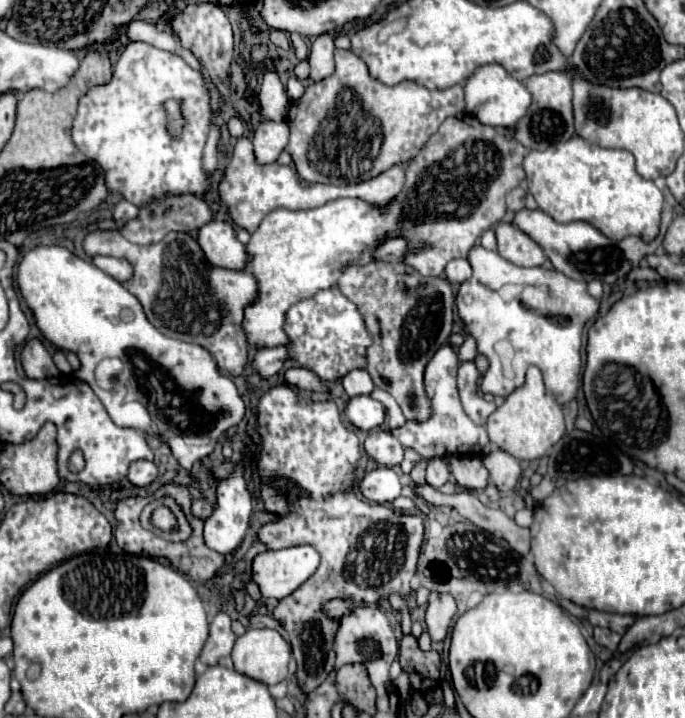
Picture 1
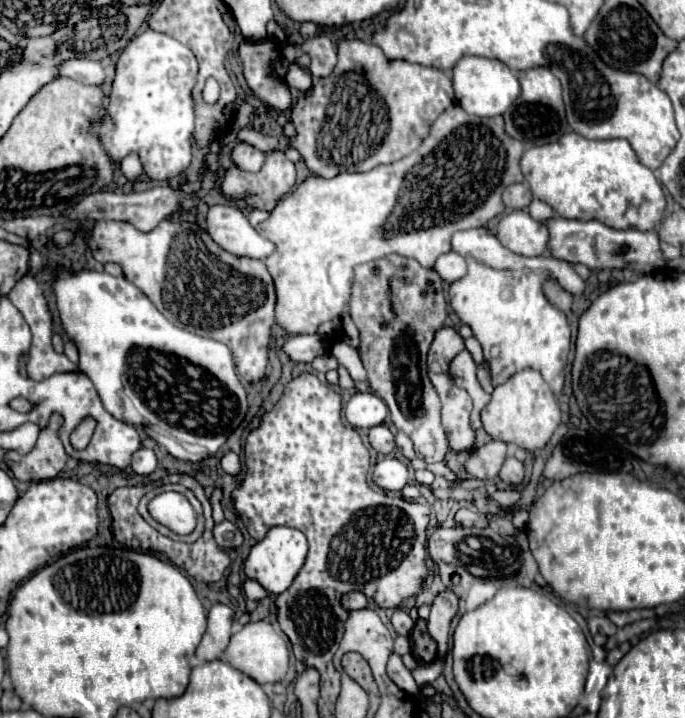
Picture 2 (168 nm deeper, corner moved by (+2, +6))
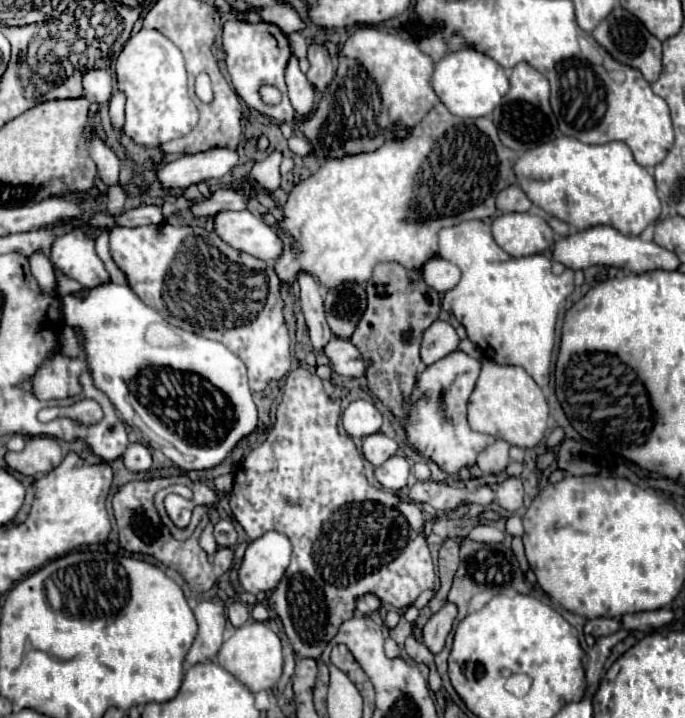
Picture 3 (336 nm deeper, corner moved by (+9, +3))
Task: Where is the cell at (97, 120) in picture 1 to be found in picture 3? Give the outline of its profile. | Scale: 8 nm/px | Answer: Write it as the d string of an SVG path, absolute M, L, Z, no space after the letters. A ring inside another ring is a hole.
M142 29L128 39L116 59L116 89L126 95L126 123L124 133L140 147L160 147L166 141L184 137L198 123L198 111L188 95L188 75L180 49L158 31Z

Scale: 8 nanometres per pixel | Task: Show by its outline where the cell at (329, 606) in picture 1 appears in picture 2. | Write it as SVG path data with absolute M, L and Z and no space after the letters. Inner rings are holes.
M349 592L343 596L343 606L347 610L359 610L359 608L367 608L369 598L363 592Z

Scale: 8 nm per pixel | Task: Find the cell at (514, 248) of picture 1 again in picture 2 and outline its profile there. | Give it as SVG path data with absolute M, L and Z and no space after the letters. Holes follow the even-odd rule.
M513 210L501 216L497 224L499 242L521 256L541 256L549 244L545 224L533 220L525 210Z

